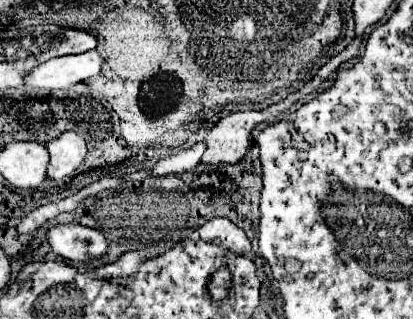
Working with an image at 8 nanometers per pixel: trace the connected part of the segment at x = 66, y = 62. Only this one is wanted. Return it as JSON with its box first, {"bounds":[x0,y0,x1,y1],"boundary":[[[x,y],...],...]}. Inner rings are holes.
{"bounds":[23,50,103,90],"boundary":[[[89,50],[75,56],[59,56],[35,66],[29,74],[23,76],[23,80],[31,88],[45,88],[45,90],[69,88],[77,82],[85,82],[87,78],[97,76],[101,64],[103,58],[99,56],[97,50]]]}

